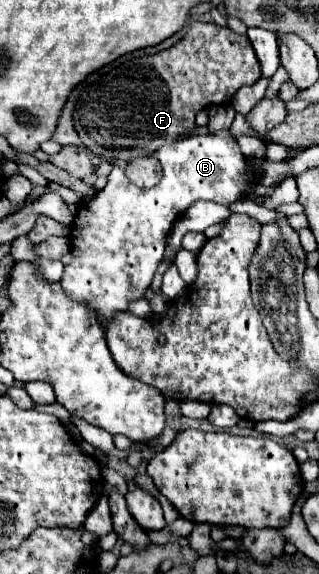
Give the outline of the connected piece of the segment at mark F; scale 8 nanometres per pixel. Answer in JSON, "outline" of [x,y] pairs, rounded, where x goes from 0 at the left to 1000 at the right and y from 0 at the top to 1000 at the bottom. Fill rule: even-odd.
{"outline":[[[599,38],[586,63],[530,87],[448,101],[379,101],[304,122],[260,146],[248,146],[235,153],[235,226],[266,258],[323,279],[404,282],[442,272],[473,272],[517,254],[517,247],[549,247],[592,237],[605,230],[605,206],[624,192],[668,181],[718,181],[755,150],[799,146],[812,136],[812,105],[774,63],[749,63],[724,49],[693,49],[680,42]]]}

